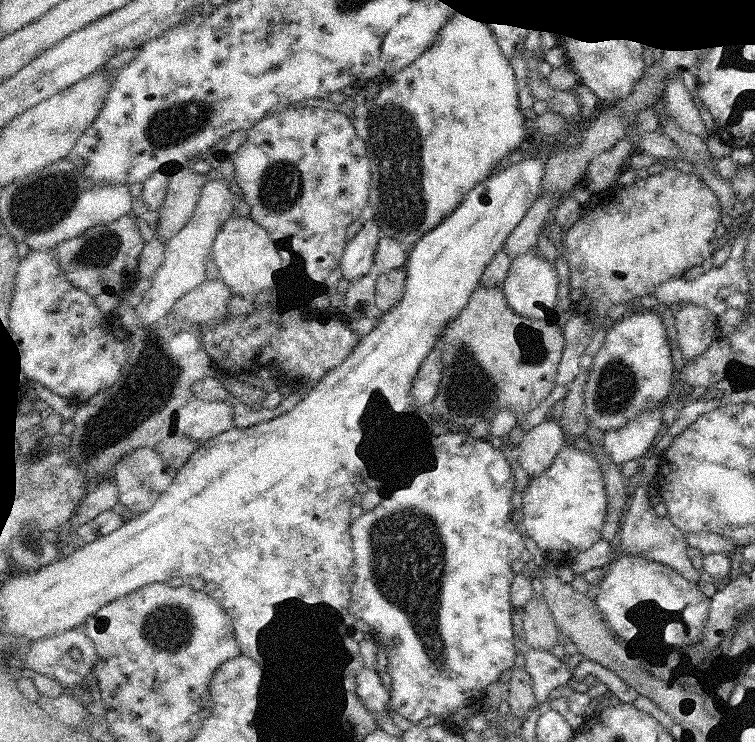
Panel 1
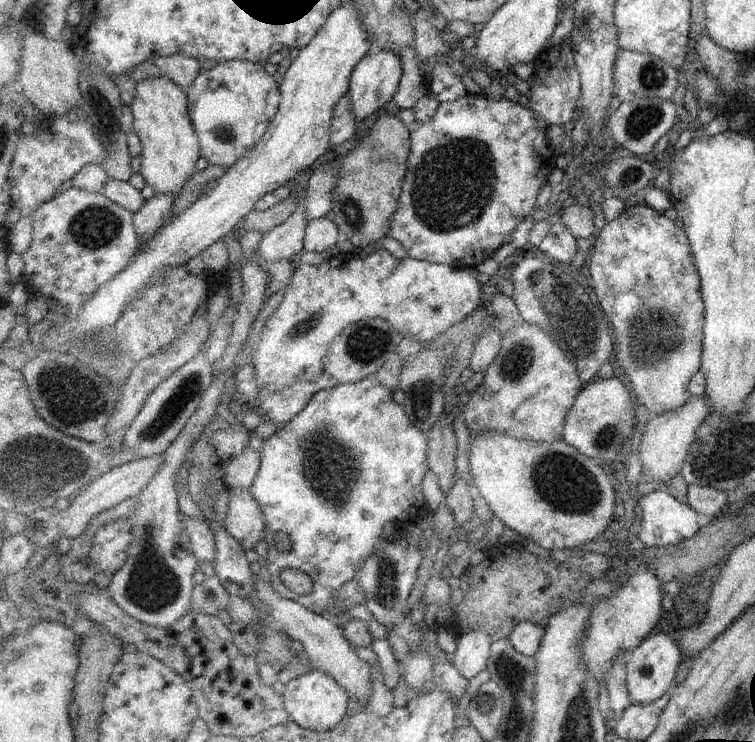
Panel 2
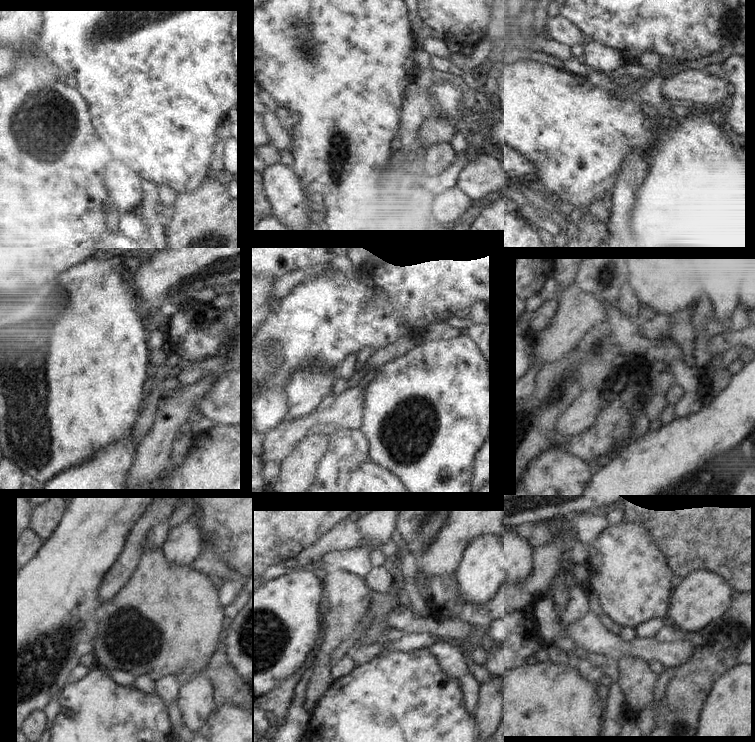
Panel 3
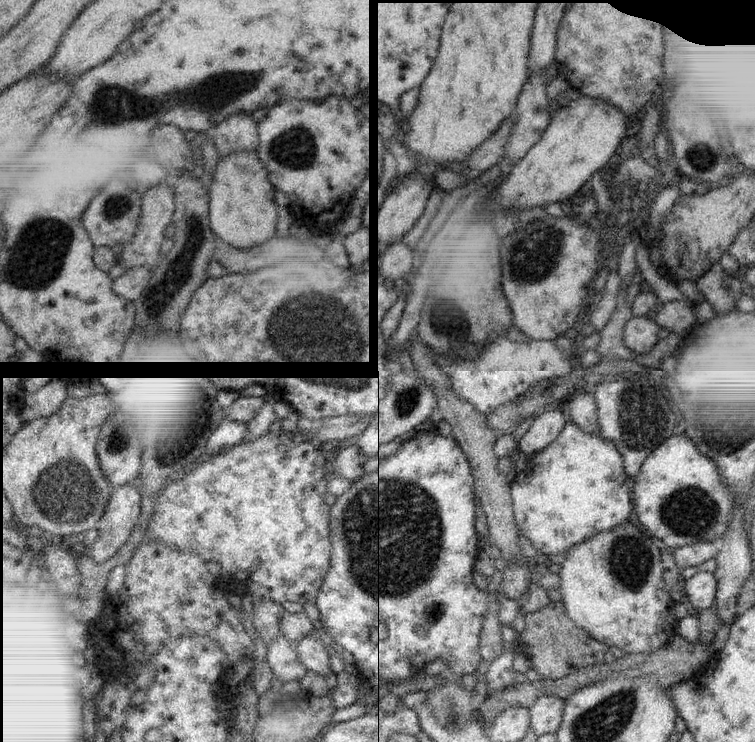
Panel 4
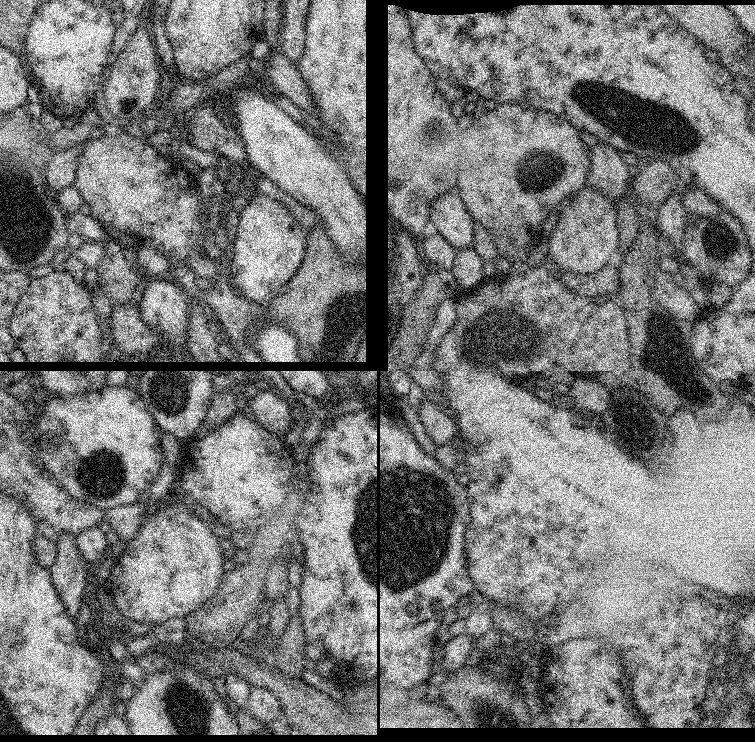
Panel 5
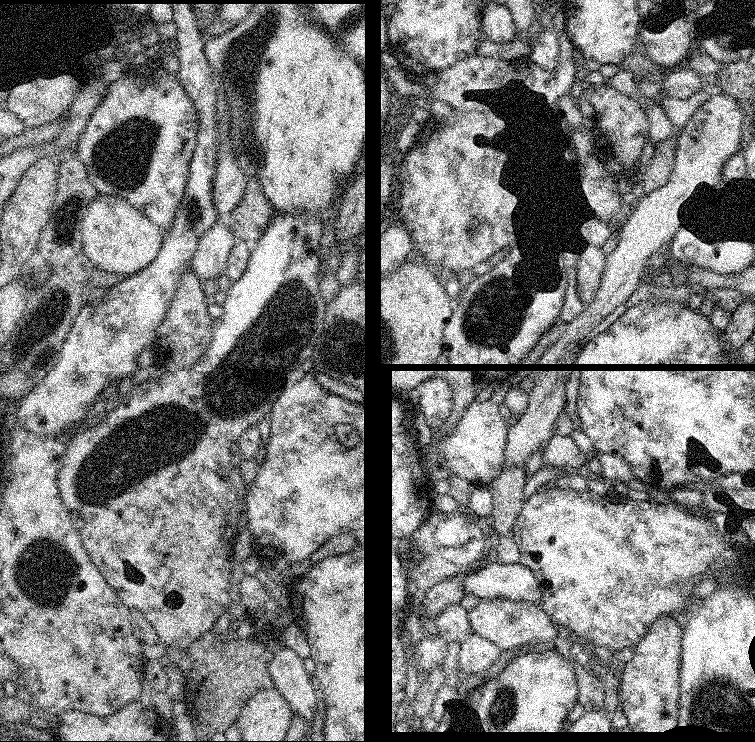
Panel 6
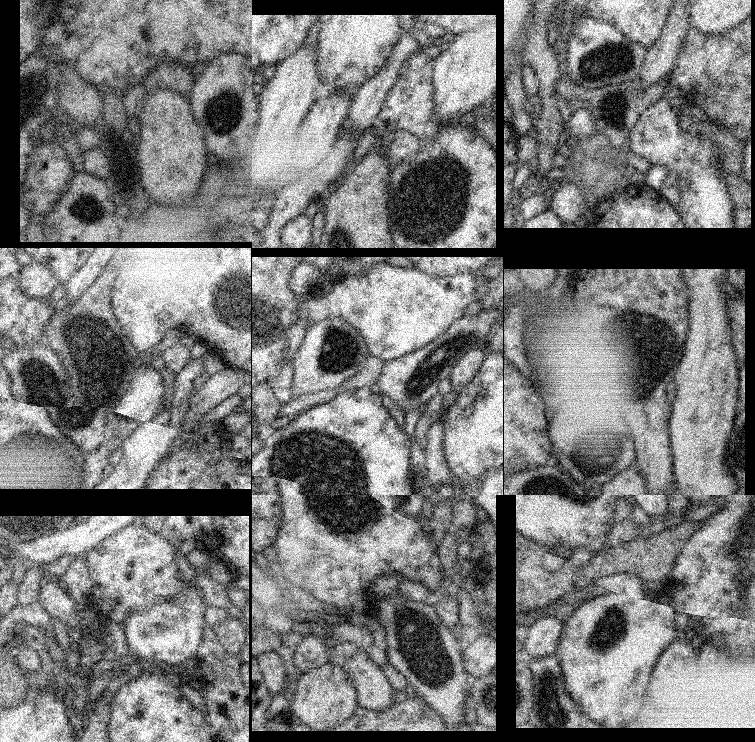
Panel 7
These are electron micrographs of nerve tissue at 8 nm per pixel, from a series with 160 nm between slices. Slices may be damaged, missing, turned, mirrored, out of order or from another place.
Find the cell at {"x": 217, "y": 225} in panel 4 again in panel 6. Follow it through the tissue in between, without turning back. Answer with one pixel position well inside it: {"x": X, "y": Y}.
{"x": 121, "y": 240}

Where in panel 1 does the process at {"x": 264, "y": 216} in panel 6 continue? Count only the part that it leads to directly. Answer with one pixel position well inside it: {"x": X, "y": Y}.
{"x": 391, "y": 290}

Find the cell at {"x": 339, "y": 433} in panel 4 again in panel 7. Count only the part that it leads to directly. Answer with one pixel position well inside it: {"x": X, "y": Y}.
{"x": 220, "y": 387}

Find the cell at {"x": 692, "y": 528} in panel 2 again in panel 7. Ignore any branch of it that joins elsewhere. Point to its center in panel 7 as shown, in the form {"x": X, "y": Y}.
{"x": 652, "y": 496}

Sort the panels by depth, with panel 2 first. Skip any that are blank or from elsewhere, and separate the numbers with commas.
2, 7, 4, 5, 1, 3, 6

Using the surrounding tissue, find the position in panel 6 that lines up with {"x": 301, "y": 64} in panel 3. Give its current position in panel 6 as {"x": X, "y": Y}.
{"x": 283, "y": 527}

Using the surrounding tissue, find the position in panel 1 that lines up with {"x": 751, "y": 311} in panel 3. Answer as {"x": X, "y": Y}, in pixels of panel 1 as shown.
{"x": 342, "y": 312}

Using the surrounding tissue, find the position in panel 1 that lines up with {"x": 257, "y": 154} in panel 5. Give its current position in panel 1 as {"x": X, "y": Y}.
{"x": 548, "y": 176}

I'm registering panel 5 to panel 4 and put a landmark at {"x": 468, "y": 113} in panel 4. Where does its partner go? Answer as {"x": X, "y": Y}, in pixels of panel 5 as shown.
{"x": 359, "y": 86}

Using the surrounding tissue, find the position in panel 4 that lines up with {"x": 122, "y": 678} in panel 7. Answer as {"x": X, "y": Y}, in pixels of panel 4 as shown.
{"x": 147, "y": 680}

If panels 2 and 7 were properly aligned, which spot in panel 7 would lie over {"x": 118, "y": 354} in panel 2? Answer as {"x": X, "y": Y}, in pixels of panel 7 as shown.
{"x": 102, "y": 343}

